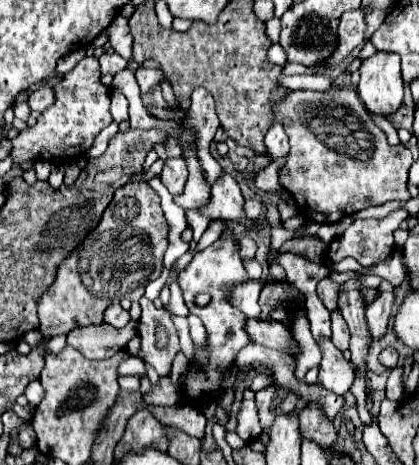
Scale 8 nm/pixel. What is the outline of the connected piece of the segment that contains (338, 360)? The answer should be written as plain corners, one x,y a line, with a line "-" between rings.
331,339
319,341
319,347
323,351
319,365
319,383
323,383
323,387
327,387
329,391
335,391
337,395
345,395
355,381
351,363
343,357
343,353
339,353
337,347
333,347

